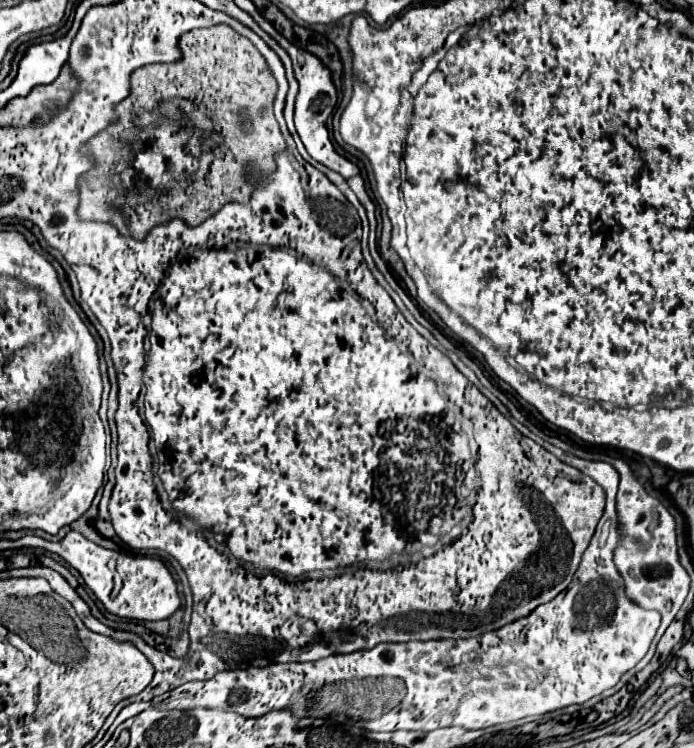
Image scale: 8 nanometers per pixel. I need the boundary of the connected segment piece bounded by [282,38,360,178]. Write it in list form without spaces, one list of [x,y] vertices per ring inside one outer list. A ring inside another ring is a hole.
[[[282,38],[282,46],[288,50],[288,54],[290,54],[292,62],[294,62],[296,78],[300,82],[300,92],[298,92],[296,110],[294,110],[294,122],[296,122],[296,130],[298,130],[298,134],[300,134],[300,138],[302,138],[308,154],[314,160],[318,160],[320,164],[328,166],[330,170],[336,170],[338,174],[342,174],[344,178],[352,178],[352,176],[360,174],[360,168],[356,164],[352,164],[350,160],[346,160],[344,156],[340,156],[334,150],[334,146],[330,142],[330,132],[326,128],[326,120],[330,118],[330,114],[332,114],[332,110],[334,110],[334,106],[338,102],[338,92],[336,92],[330,68],[320,58],[316,58],[308,50],[302,50],[302,48],[294,46],[286,38]]]

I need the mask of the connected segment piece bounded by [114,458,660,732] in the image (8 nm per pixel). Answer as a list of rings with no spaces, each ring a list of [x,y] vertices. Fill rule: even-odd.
[[[578,458],[578,464],[572,464],[574,468],[578,468],[580,472],[584,472],[586,476],[590,476],[592,480],[596,480],[604,492],[606,492],[606,508],[604,508],[604,516],[594,532],[594,538],[588,546],[588,550],[584,552],[582,556],[582,562],[580,562],[580,568],[576,570],[570,586],[560,592],[556,598],[552,598],[550,602],[546,604],[540,604],[534,612],[530,612],[528,616],[524,616],[506,626],[502,626],[498,632],[486,632],[480,634],[480,636],[470,638],[458,638],[458,640],[446,640],[446,638],[440,638],[440,640],[430,640],[430,642],[418,642],[418,640],[410,640],[410,642],[404,642],[404,644],[392,644],[392,642],[380,642],[376,644],[374,648],[366,648],[366,650],[356,650],[356,652],[350,652],[350,654],[332,654],[328,658],[320,658],[316,662],[292,662],[292,664],[278,664],[278,666],[266,666],[266,668],[246,668],[246,670],[224,670],[224,672],[218,672],[214,678],[210,680],[196,680],[196,682],[188,682],[188,684],[182,684],[180,688],[164,694],[164,696],[158,696],[150,702],[140,702],[140,704],[128,704],[120,714],[118,718],[114,720],[114,726],[118,726],[120,722],[124,722],[126,718],[132,718],[136,714],[140,714],[142,710],[148,710],[148,708],[158,708],[158,710],[190,710],[190,708],[212,708],[212,710],[226,710],[226,712],[236,712],[244,718],[260,718],[272,710],[292,710],[292,714],[296,718],[306,718],[306,716],[312,716],[316,710],[320,710],[326,718],[328,716],[334,716],[338,722],[348,722],[348,724],[354,724],[358,728],[364,728],[364,730],[372,730],[372,732],[394,732],[394,730],[422,730],[422,732],[430,732],[430,730],[436,730],[436,728],[442,728],[442,726],[464,726],[466,730],[478,730],[478,728],[488,728],[491,726],[499,726],[506,724],[506,727],[512,728],[514,722],[518,720],[524,720],[524,718],[536,718],[536,716],[544,716],[546,712],[552,712],[552,710],[558,710],[558,708],[566,708],[566,706],[572,706],[572,704],[582,704],[598,694],[602,694],[604,690],[612,688],[618,684],[620,676],[628,670],[632,670],[648,652],[650,644],[652,644],[652,638],[660,626],[660,612],[658,610],[646,610],[642,608],[640,604],[636,604],[634,600],[628,598],[626,594],[626,588],[624,588],[624,578],[622,574],[618,572],[616,564],[614,564],[614,550],[618,548],[620,544],[620,526],[618,526],[618,510],[616,510],[616,492],[618,492],[618,480],[620,476],[616,474],[616,468],[608,462],[594,462],[594,460],[584,460],[584,458]]]

